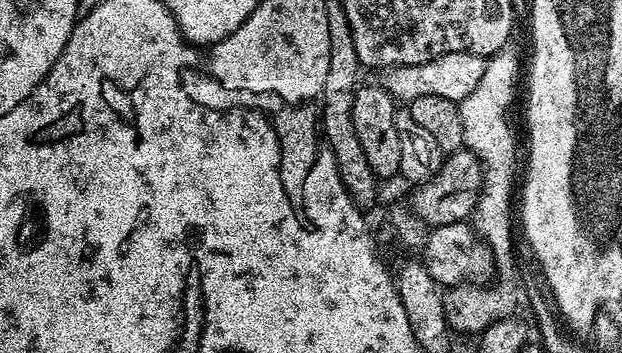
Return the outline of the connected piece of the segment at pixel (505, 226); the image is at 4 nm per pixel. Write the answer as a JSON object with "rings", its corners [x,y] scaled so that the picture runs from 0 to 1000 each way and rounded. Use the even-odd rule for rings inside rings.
{"rings":[[[823,139],[802,144],[780,176],[778,215],[768,229],[768,252],[756,263],[736,297],[746,368],[746,416],[772,448],[778,473],[778,535],[762,601],[762,640],[772,674],[783,688],[797,731],[801,790],[810,813],[826,802],[831,776],[830,737],[825,725],[826,575],[823,586],[823,470],[830,462],[830,394],[817,351],[817,300],[830,258],[830,156]]]}

